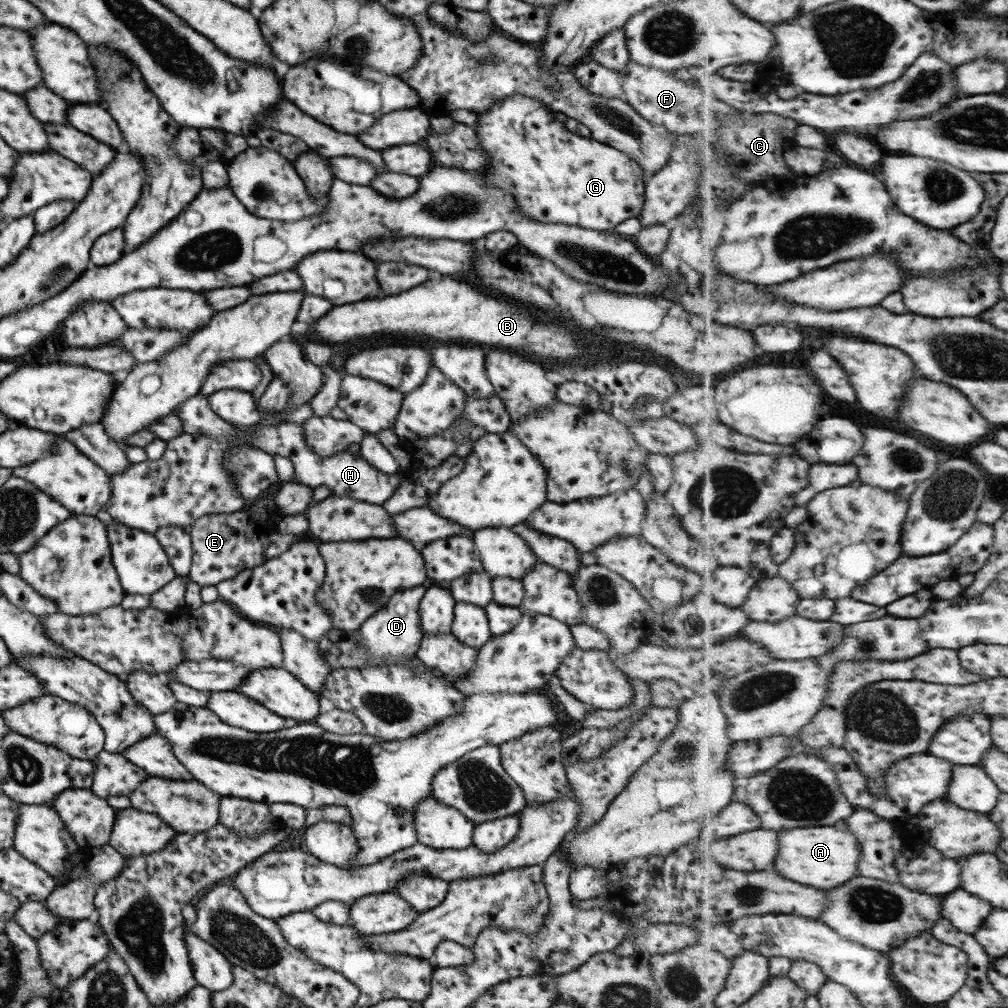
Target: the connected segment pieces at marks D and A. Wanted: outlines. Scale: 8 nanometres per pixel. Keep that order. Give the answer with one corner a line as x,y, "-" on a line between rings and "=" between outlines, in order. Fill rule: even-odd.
420,586
420,588
408,588
394,593
384,607
369,616
355,631
356,636
360,638
360,643
368,650
370,658
382,663
386,660
415,656
423,637
422,626
420,626
420,599
424,597
425,592
426,588
=
836,826
794,828
782,832
782,854
776,869
784,876
819,889
832,890
860,876
863,845
852,828

